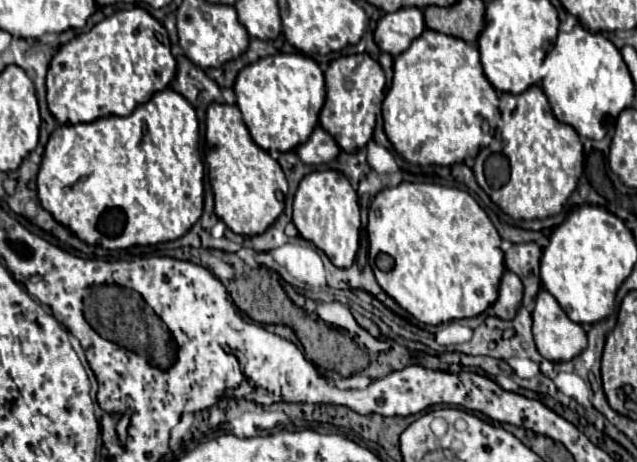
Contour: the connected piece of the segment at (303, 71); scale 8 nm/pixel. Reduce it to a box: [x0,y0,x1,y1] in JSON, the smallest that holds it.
[233,53,325,153]

